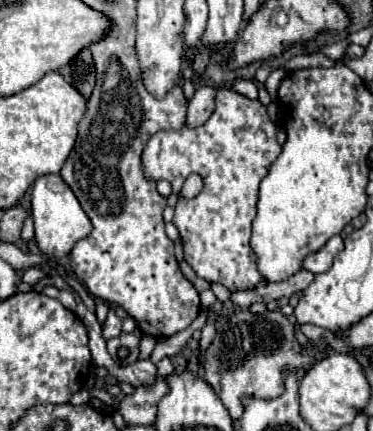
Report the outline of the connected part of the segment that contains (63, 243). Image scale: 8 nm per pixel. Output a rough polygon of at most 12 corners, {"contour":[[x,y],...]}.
{"contour":[[59,175],[31,191],[35,241],[61,259],[93,229]]}

